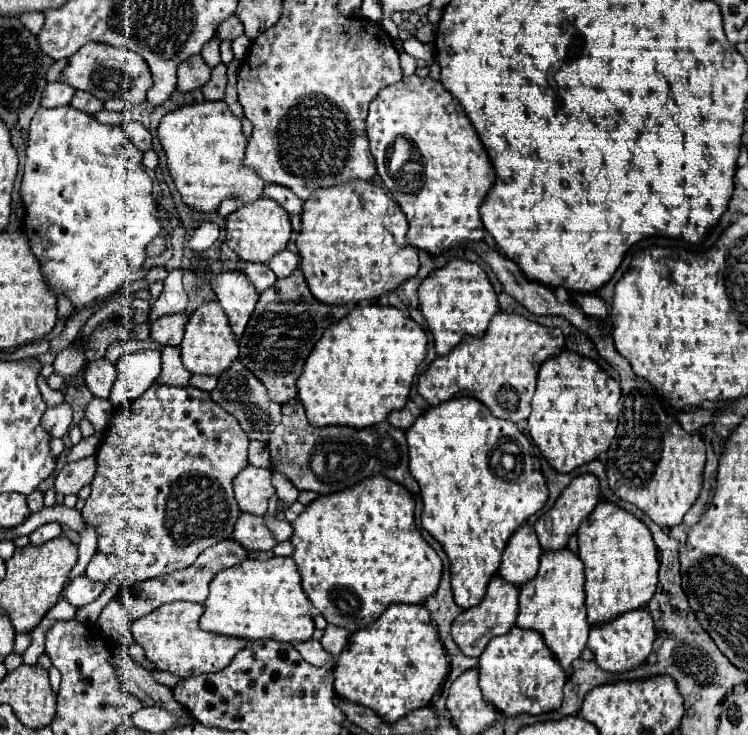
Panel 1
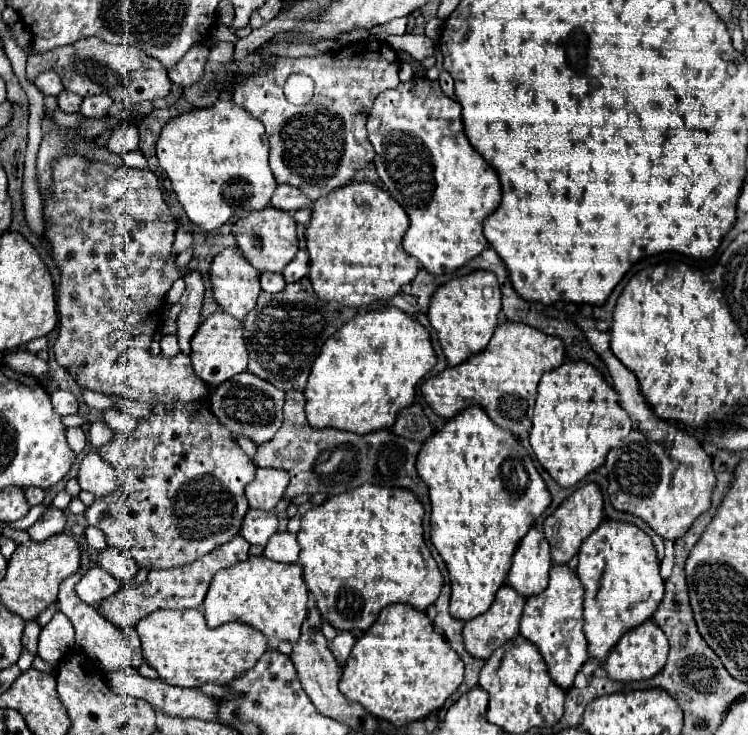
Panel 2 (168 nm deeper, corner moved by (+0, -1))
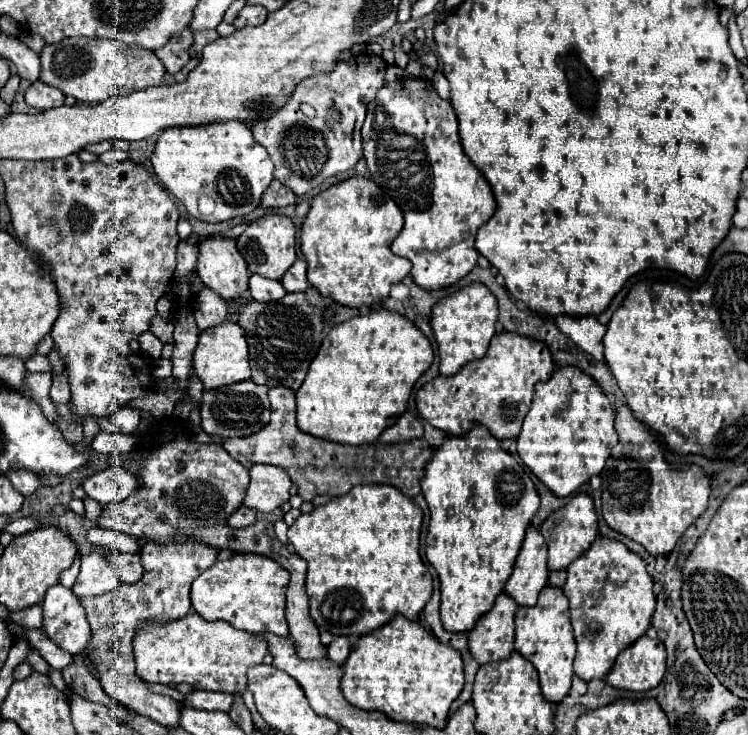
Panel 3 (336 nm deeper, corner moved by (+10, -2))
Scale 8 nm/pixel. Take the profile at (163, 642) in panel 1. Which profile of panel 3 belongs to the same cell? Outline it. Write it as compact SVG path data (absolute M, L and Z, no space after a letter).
M198 613L186 615L164 629L152 629L146 625L136 633L134 655L136 655L136 675L146 683L178 685L190 683L196 689L206 691L246 691L246 671L254 665L260 665L268 645L262 637L232 629L224 621L204 621Z

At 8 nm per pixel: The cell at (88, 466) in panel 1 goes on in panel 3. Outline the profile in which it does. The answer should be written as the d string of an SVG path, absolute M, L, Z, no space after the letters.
M110 465L90 475L82 487L90 499L102 505L108 505L108 503L118 503L130 497L138 487L138 479L126 467Z

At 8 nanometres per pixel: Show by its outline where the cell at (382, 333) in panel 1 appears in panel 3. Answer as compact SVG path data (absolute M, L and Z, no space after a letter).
M380 309L344 321L328 333L296 393L298 427L344 445L374 443L406 411L414 383L430 369L434 351L426 335L396 311Z

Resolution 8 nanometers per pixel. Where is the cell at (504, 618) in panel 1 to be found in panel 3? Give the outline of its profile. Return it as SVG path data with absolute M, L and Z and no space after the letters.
M500 593L490 613L486 613L468 633L468 647L478 663L502 661L512 655L516 609L516 601L506 593Z

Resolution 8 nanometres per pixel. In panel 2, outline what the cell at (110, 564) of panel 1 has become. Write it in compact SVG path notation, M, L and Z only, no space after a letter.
M118 548L100 550L98 552L98 566L102 570L110 572L120 584L128 584L138 572L136 560L128 552L122 552Z

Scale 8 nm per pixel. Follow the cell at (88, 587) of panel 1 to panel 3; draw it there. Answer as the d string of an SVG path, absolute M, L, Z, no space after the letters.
M88 553L88 555L82 555L80 561L82 561L80 573L72 589L74 595L78 597L104 595L108 591L114 591L120 585L120 579L116 577L116 571L106 555Z

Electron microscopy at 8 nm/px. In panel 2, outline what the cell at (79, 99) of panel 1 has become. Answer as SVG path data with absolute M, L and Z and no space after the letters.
M64 90L62 96L58 96L58 106L62 112L78 112L80 110L80 104L82 104L82 96L74 94L74 92L68 92Z

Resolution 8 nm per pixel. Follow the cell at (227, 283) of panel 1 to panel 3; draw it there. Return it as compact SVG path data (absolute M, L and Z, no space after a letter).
M212 235L198 243L198 277L222 299L240 297L248 291L248 267L236 249L236 239Z

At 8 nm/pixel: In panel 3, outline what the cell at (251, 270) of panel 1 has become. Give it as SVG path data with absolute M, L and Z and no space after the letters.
M250 277L250 295L254 301L260 303L270 303L270 301L278 301L286 295L286 289L282 287L280 281L272 281L266 277Z

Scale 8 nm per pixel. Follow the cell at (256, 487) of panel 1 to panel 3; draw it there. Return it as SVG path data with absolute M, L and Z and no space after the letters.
M254 465L250 469L250 487L244 497L244 505L262 513L270 513L278 509L282 503L290 499L290 475L272 465Z

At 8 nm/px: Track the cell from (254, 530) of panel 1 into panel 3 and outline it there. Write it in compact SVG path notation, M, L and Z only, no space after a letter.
M246 505L238 507L232 517L228 517L228 525L234 527L234 529L242 529L242 527L248 527L252 525L252 521L256 521L256 509L248 509Z

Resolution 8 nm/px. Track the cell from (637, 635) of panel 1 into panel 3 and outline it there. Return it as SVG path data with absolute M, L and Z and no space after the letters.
M640 637L630 649L624 649L606 681L616 689L648 691L660 685L666 673L666 647L656 637Z

